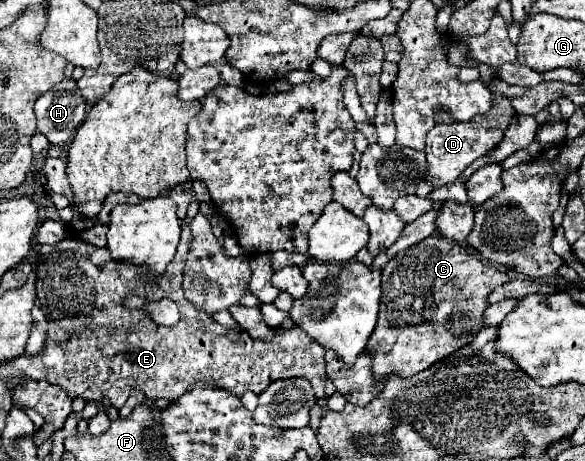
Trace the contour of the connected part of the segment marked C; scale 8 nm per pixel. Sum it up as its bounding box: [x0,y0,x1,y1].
[367,236,511,376]

